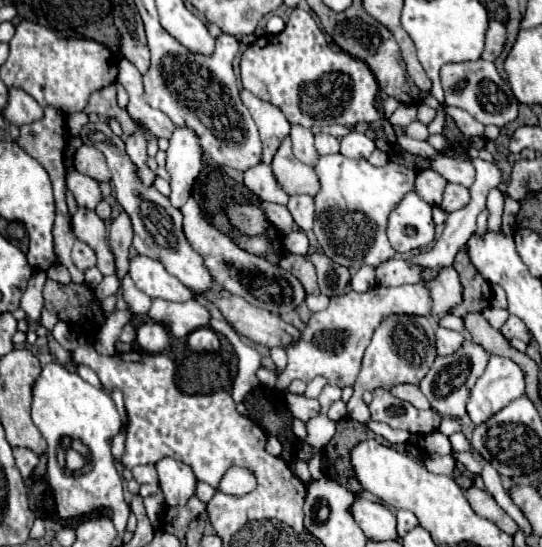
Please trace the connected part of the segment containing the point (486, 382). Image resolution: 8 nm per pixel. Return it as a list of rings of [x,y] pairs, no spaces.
[[[490,356],[484,374],[472,388],[468,416],[474,424],[486,422],[512,400],[524,396],[524,374],[516,362],[502,356]]]

